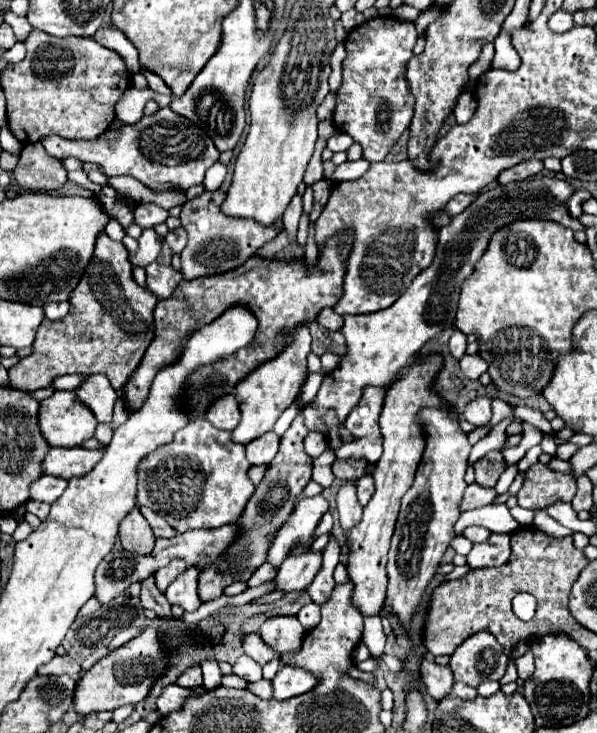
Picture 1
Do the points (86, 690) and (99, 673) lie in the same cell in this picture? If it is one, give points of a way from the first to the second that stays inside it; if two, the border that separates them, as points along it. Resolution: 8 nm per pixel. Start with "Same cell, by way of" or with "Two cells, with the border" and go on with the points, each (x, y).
Same cell, by way of (94, 681)

